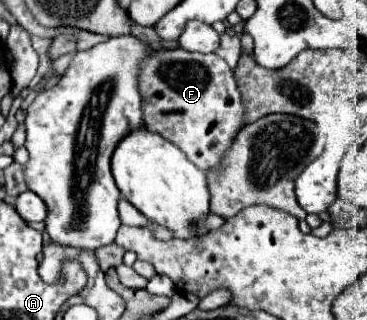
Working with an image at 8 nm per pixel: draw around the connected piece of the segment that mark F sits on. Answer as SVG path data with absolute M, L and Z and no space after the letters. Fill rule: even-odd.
M182 48L154 52L150 58L144 60L140 72L140 94L144 126L148 130L158 132L176 146L180 146L202 172L220 170L224 156L232 146L232 140L238 136L238 130L246 124L246 108L242 104L242 96L236 86L232 68L218 54L200 54Z

